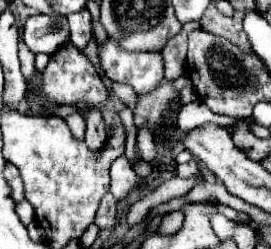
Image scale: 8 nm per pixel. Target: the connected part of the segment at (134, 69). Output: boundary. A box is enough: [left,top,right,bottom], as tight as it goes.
[99,40,163,94]

